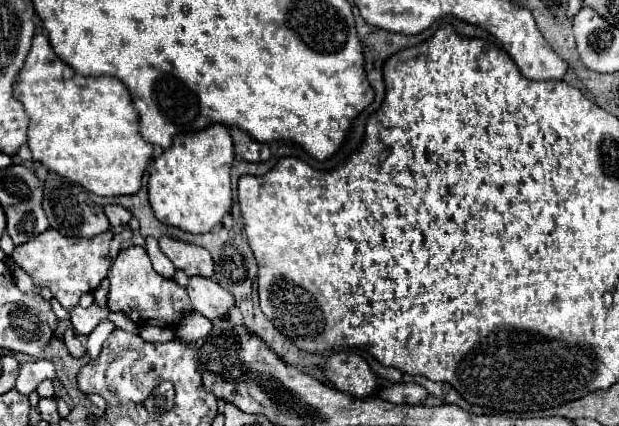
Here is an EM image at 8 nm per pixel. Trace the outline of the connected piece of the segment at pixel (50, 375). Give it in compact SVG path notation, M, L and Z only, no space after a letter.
M36 359L30 363L24 363L20 367L20 375L16 379L16 389L22 395L30 395L36 391L36 387L44 381L44 379L54 379L54 363L50 359Z

